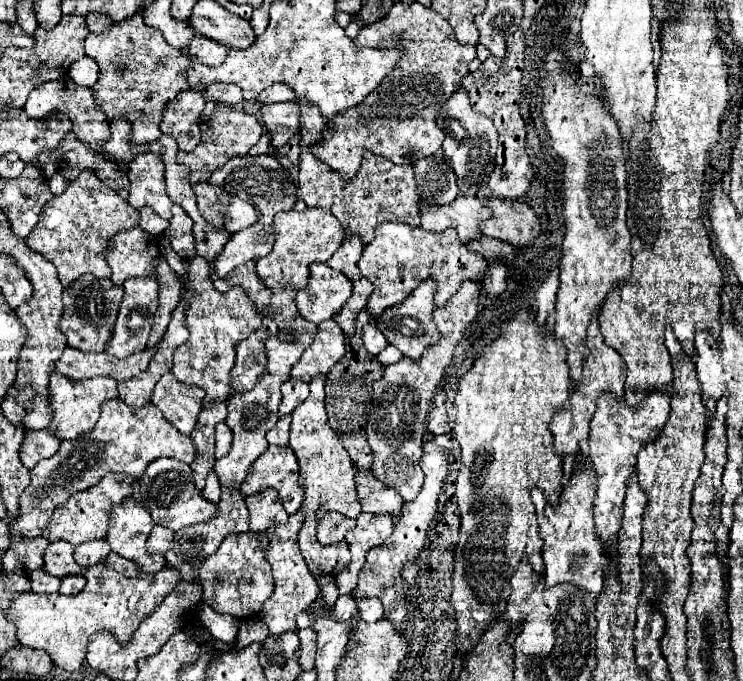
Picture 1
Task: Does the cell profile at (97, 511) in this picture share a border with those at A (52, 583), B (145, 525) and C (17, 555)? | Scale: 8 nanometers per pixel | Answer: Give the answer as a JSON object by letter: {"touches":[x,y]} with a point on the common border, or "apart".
{"A":"apart","B":{"touches":[109,513]},"C":{"touches":[46,538]}}

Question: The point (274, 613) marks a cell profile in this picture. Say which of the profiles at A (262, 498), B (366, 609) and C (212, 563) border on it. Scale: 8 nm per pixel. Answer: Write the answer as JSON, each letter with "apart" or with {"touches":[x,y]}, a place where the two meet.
{"A":{"touches":[278,524]},"B":"apart","C":{"touches":[271,573]}}

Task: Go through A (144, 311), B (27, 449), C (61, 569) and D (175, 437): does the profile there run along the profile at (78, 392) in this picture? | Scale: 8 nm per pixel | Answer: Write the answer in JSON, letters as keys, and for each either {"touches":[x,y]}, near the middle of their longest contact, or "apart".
{"A":"apart","B":{"touches":[54,434]},"C":"apart","D":{"touches":[94,424]}}

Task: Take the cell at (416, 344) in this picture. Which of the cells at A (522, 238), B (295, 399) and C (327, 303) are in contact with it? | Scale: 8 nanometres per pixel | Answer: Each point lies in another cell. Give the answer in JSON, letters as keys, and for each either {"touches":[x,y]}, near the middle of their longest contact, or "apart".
{"A":"apart","B":"apart","C":"apart"}

